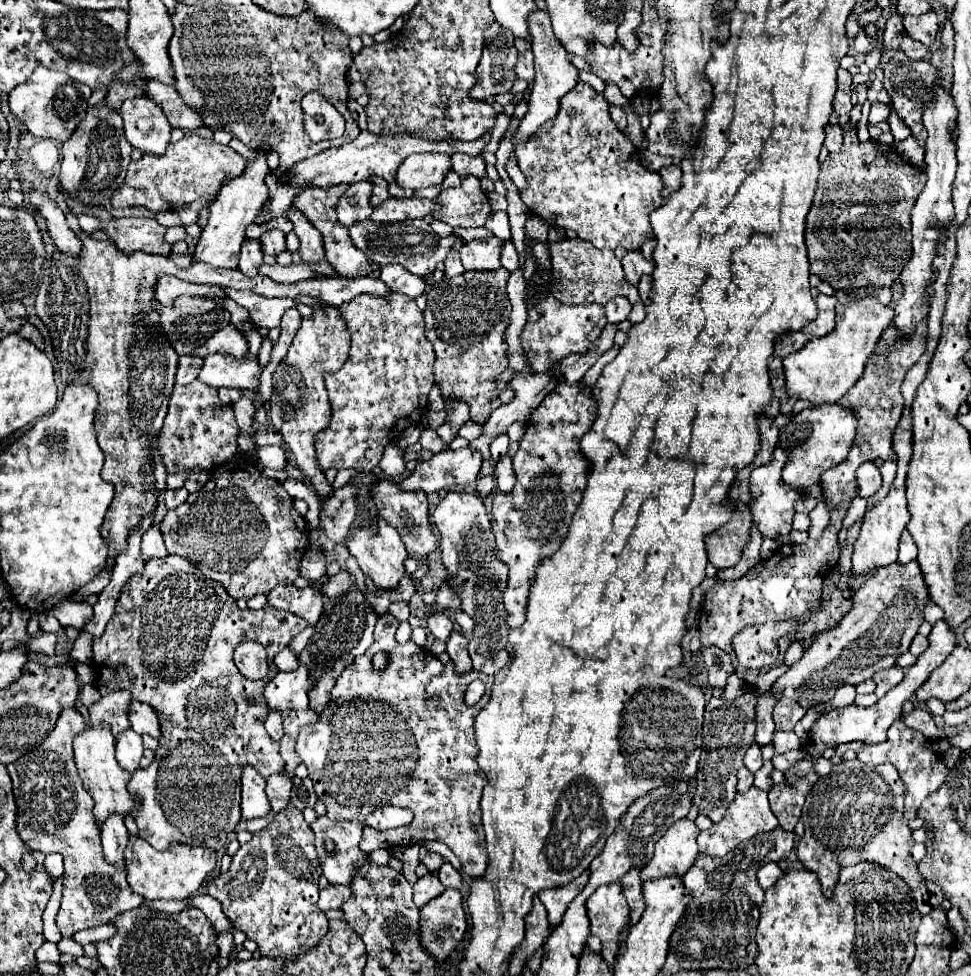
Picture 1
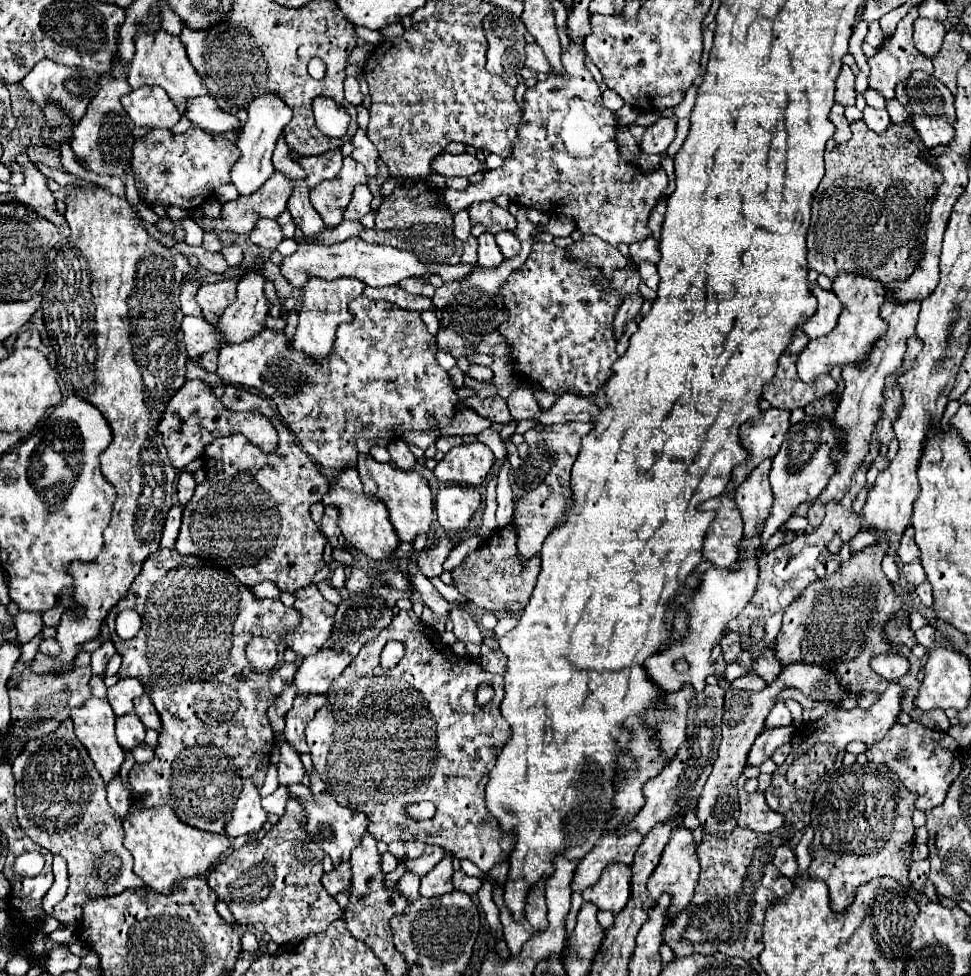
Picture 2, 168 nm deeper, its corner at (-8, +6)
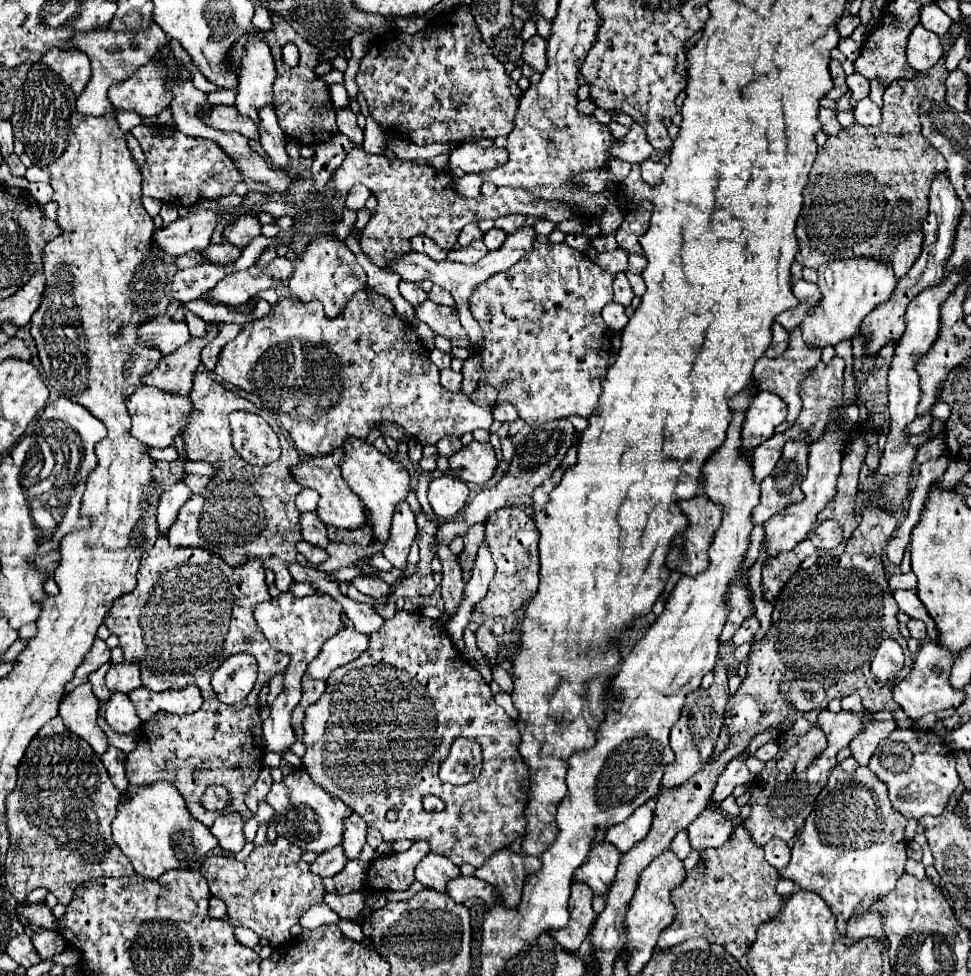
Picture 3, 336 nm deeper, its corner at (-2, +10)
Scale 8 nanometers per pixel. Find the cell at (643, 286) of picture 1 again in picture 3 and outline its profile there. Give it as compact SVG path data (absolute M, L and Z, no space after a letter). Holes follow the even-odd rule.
M629 253L629 271L631 271L631 273L641 275L641 273L643 273L643 269L645 269L645 265L647 265L647 259L645 259L643 255Z

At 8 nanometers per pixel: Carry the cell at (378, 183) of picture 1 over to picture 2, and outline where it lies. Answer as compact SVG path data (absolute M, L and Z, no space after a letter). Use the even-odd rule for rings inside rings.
M359 127L359 129L355 131L351 143L353 143L353 147L355 147L353 153L351 153L351 157L353 157L355 161L359 161L359 163L365 165L369 179L375 179L375 177L377 177L377 157L379 157L379 155L377 155L375 145L367 139L365 129Z

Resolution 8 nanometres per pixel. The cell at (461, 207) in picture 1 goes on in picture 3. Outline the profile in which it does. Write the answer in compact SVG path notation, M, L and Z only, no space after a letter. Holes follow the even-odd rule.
M503 215L503 217L495 219L495 227L503 229L505 233L513 233L513 231L521 229L523 223L525 223L523 215Z

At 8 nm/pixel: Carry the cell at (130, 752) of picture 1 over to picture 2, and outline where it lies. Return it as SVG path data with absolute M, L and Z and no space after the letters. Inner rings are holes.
M131 711L123 717L117 717L115 731L117 731L119 745L125 749L133 749L135 745L143 743L143 737L145 737L145 727L143 727L139 715L135 715L135 711Z

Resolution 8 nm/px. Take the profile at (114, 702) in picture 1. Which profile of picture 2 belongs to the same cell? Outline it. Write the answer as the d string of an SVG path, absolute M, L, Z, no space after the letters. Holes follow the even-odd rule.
M127 677L127 679L119 679L113 687L109 687L107 701L111 703L115 715L125 715L125 713L133 711L133 701L143 693L145 693L145 689L139 683L139 679Z

